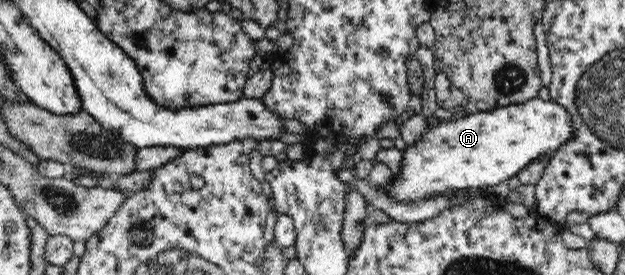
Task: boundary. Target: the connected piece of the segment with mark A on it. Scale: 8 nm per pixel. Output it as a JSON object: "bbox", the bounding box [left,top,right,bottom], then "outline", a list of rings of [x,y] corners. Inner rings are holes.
{"bbox":[383,44,574,203],"outline":[[[420,44],[415,56],[424,69],[422,87],[422,114],[428,121],[428,129],[413,144],[407,144],[402,152],[401,172],[383,190],[388,197],[400,203],[418,203],[434,195],[444,195],[450,189],[478,189],[498,185],[533,163],[550,159],[562,144],[572,140],[574,125],[569,110],[551,99],[534,98],[521,104],[507,105],[485,112],[474,110],[472,114],[451,120],[433,118],[437,106],[435,92],[433,50]]]}

